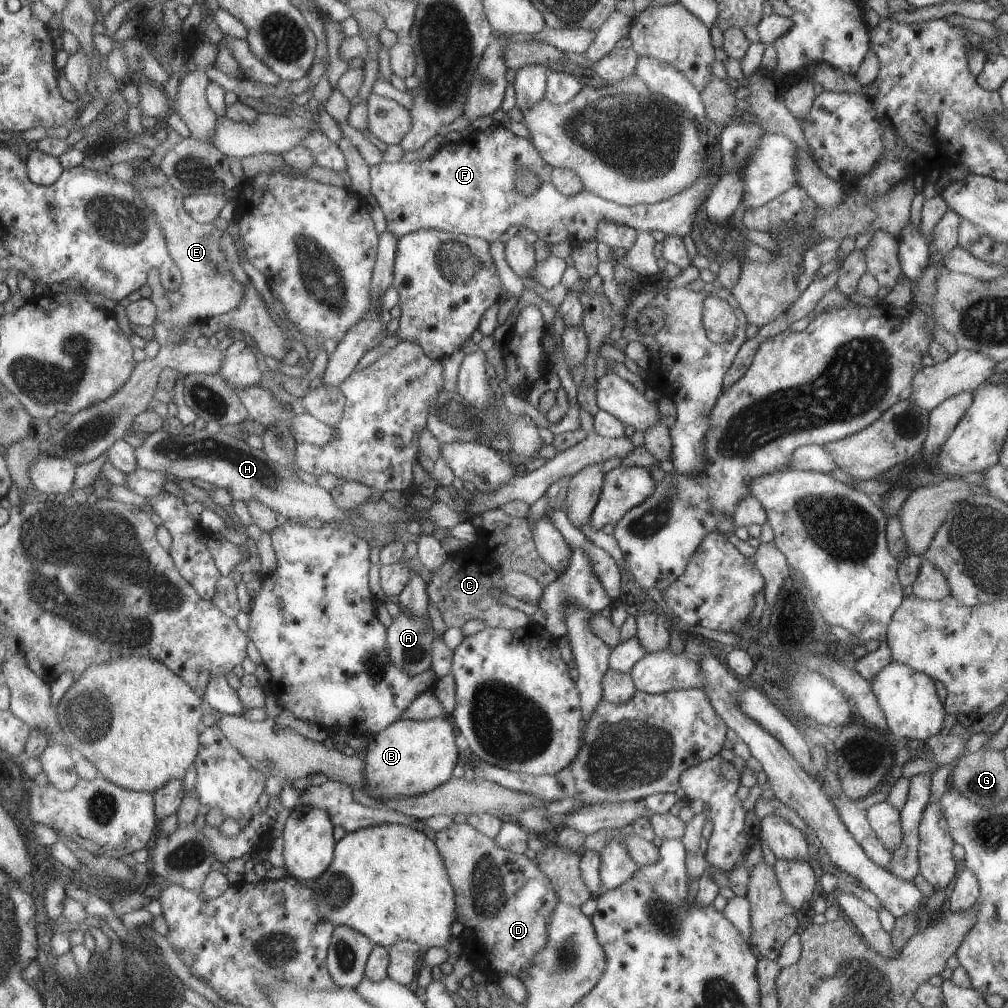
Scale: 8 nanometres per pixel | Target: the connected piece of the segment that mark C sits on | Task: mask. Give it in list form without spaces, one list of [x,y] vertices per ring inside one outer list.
[[[500,508],[483,511],[480,515],[481,525],[476,532],[476,543],[467,543],[458,550],[447,553],[443,562],[433,570],[433,606],[437,608],[446,626],[460,628],[467,620],[477,619],[485,622],[485,627],[492,629],[515,630],[529,624],[529,619],[517,609],[512,609],[507,605],[500,604],[497,598],[491,595],[494,587],[490,576],[498,572],[500,575],[509,571],[517,571],[533,577],[542,586],[553,582],[558,574],[544,561],[536,551],[528,522],[525,518],[513,518],[507,516]]]

